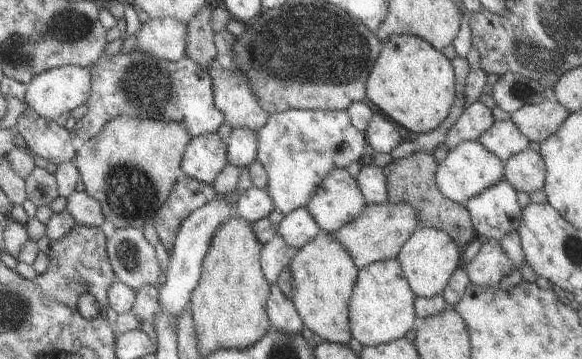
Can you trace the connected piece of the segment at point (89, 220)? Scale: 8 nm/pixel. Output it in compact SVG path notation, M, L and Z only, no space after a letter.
M74 191L65 200L65 209L70 213L76 225L99 227L104 222L100 203L84 191Z

